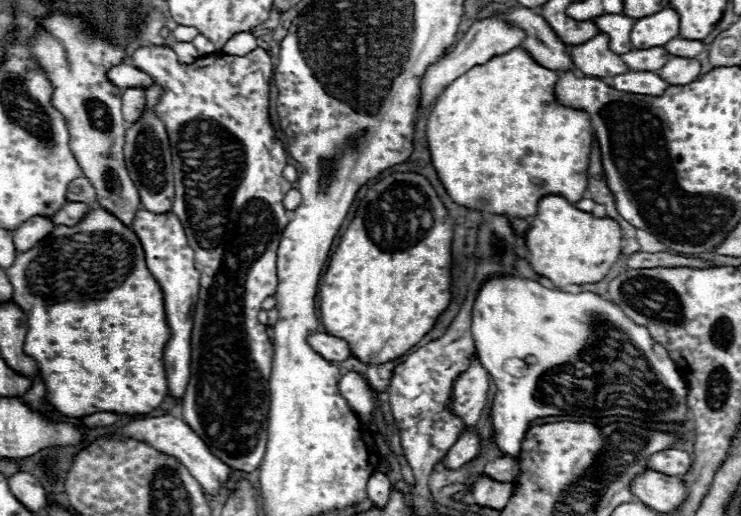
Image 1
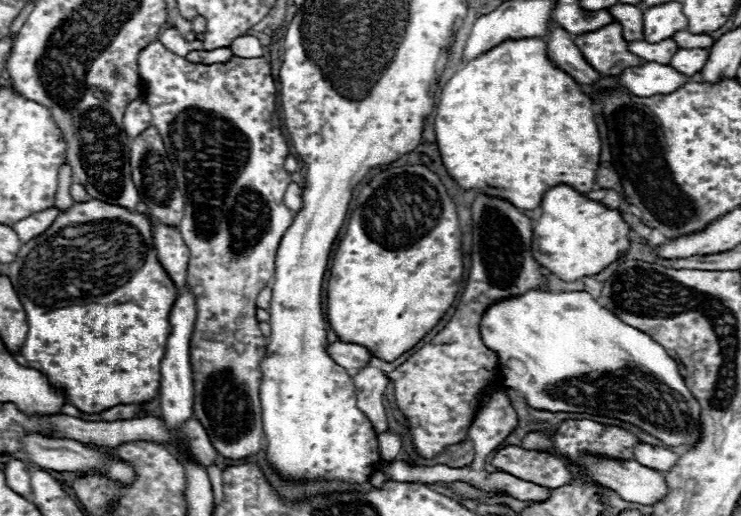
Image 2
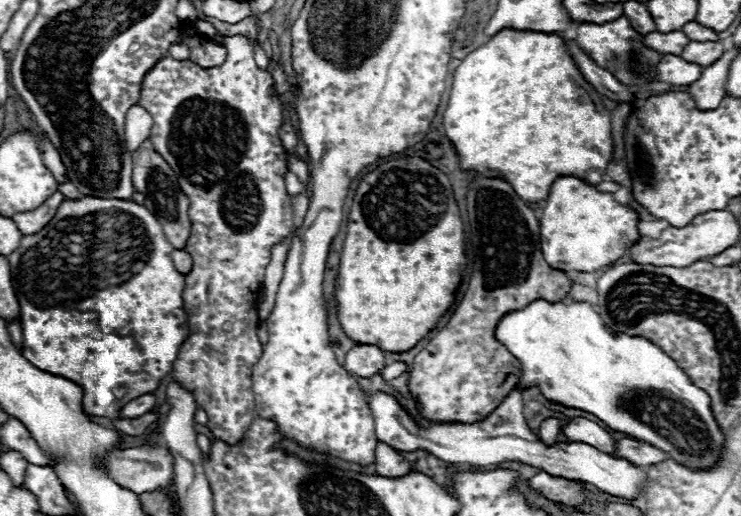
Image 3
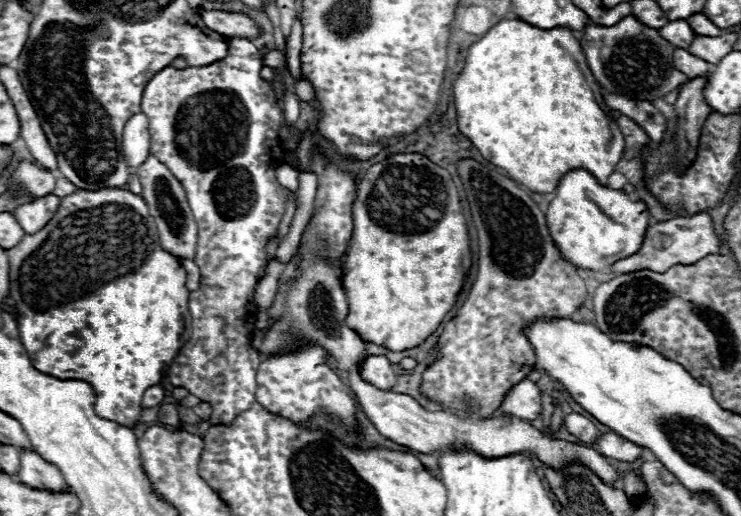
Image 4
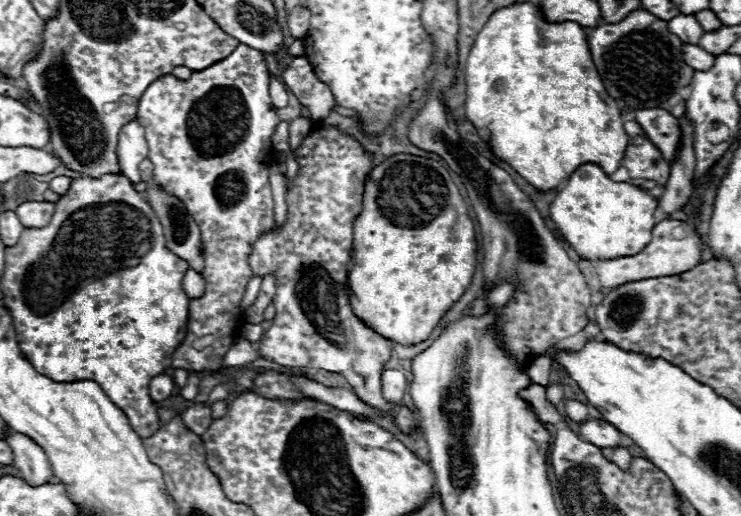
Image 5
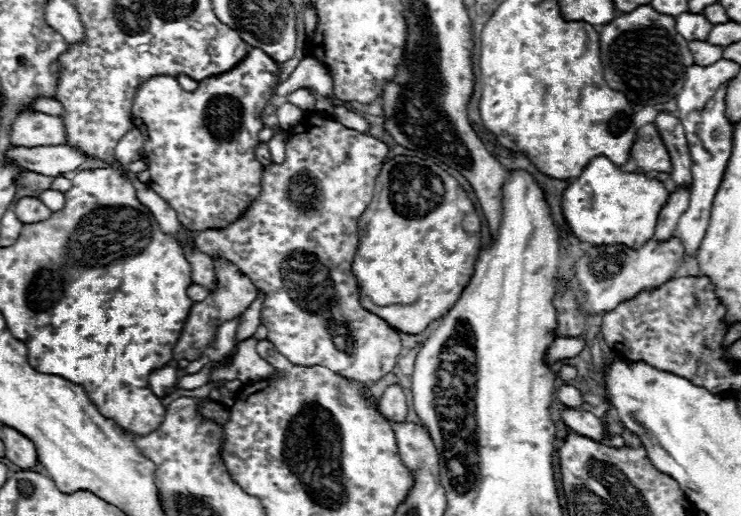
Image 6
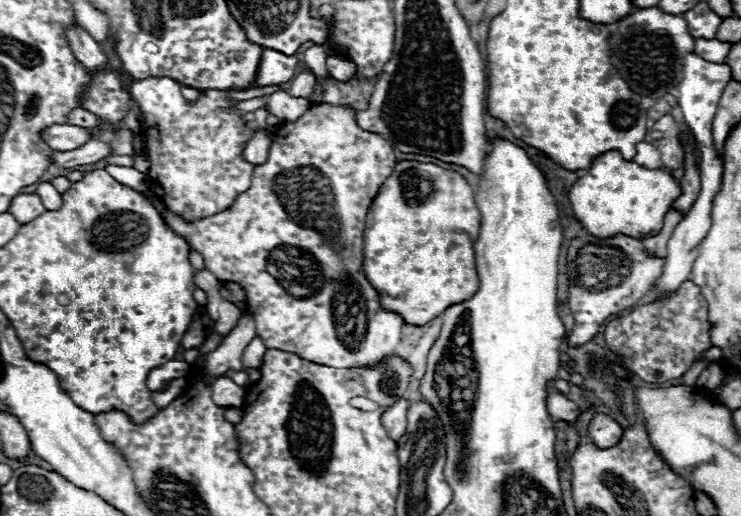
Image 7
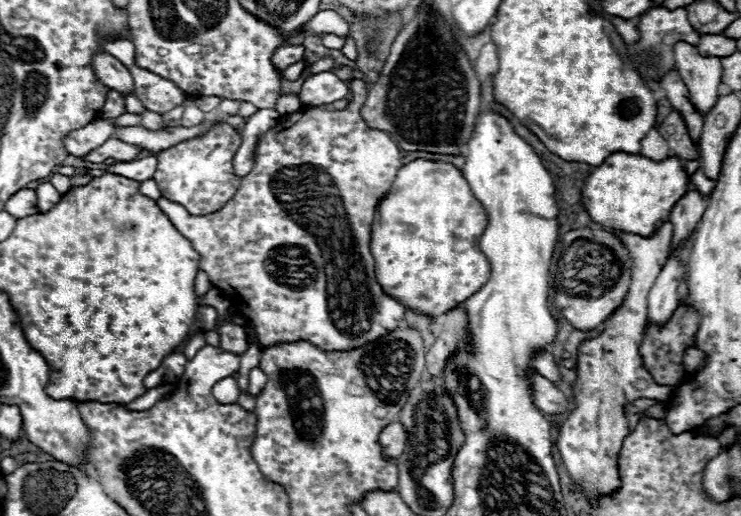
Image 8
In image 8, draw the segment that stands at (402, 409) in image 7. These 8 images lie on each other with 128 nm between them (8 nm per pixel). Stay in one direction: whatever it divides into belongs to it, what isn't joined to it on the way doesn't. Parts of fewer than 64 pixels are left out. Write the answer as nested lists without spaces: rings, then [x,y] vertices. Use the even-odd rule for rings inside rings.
[[[400,420],[390,422],[390,424],[382,430],[382,434],[380,434],[380,444],[382,444],[382,448],[384,448],[382,452],[384,452],[386,456],[390,456],[390,458],[398,458],[398,456],[404,452],[406,438],[408,438],[408,434],[406,434],[402,422],[400,422]]]

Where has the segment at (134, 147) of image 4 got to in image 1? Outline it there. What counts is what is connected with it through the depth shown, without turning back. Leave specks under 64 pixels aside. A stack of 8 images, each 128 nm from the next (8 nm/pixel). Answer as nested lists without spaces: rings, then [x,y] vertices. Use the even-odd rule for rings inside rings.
[[[140,86],[122,90],[122,114],[124,114],[124,120],[128,120],[128,122],[138,120],[140,112],[144,108],[142,92],[144,92],[144,88],[140,88]]]

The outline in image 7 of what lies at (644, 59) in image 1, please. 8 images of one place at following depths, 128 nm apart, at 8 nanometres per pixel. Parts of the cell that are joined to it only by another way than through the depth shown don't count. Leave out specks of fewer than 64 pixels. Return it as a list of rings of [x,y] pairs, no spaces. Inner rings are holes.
[[[700,2],[692,10],[684,12],[684,20],[688,22],[688,30],[692,30],[692,38],[714,38],[722,22],[722,18],[716,16],[706,2]]]

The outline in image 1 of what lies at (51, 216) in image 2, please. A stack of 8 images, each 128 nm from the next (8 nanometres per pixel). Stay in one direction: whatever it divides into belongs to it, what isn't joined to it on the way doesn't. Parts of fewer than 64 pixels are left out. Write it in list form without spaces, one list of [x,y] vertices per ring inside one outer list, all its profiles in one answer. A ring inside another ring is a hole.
[[[34,216],[30,220],[26,220],[18,230],[12,232],[12,238],[16,238],[16,252],[24,252],[30,250],[32,246],[36,246],[36,242],[40,242],[40,238],[46,238],[50,232],[54,230],[54,222],[42,216]]]

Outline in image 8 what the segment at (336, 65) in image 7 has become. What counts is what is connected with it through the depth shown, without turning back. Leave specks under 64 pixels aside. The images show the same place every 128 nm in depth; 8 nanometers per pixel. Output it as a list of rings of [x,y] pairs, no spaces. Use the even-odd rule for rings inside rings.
[[[354,78],[354,82],[350,84],[350,92],[352,92],[350,104],[344,110],[304,108],[300,114],[296,114],[292,118],[292,122],[284,122],[284,124],[270,128],[256,146],[254,168],[250,170],[250,174],[246,174],[242,178],[242,184],[240,184],[236,196],[222,210],[218,210],[214,214],[206,214],[206,216],[192,216],[180,204],[160,200],[160,208],[164,210],[164,214],[176,226],[176,230],[192,242],[192,248],[200,254],[200,270],[204,270],[208,274],[210,282],[214,286],[218,286],[220,290],[230,290],[230,292],[236,290],[236,294],[240,294],[240,304],[234,304],[234,308],[254,328],[256,342],[260,346],[276,346],[276,344],[284,344],[284,342],[306,340],[306,342],[312,342],[312,346],[316,346],[320,350],[356,350],[360,346],[376,342],[376,338],[382,338],[384,334],[388,334],[388,330],[396,330],[396,326],[402,324],[402,318],[406,314],[406,308],[398,300],[384,294],[382,286],[376,282],[374,258],[370,252],[372,218],[374,218],[380,198],[390,190],[390,186],[396,178],[396,172],[402,166],[400,150],[386,132],[368,128],[366,122],[362,120],[360,108],[364,106],[364,100],[366,100],[366,84],[362,80]]]

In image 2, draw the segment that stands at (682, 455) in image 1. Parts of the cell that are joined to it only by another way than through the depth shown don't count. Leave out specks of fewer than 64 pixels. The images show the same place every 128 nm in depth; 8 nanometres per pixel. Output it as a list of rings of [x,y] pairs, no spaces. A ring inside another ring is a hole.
[[[638,444],[634,450],[634,460],[640,462],[642,466],[654,468],[658,472],[668,472],[676,462],[678,462],[678,454],[662,448],[662,446],[650,446],[650,444]]]

